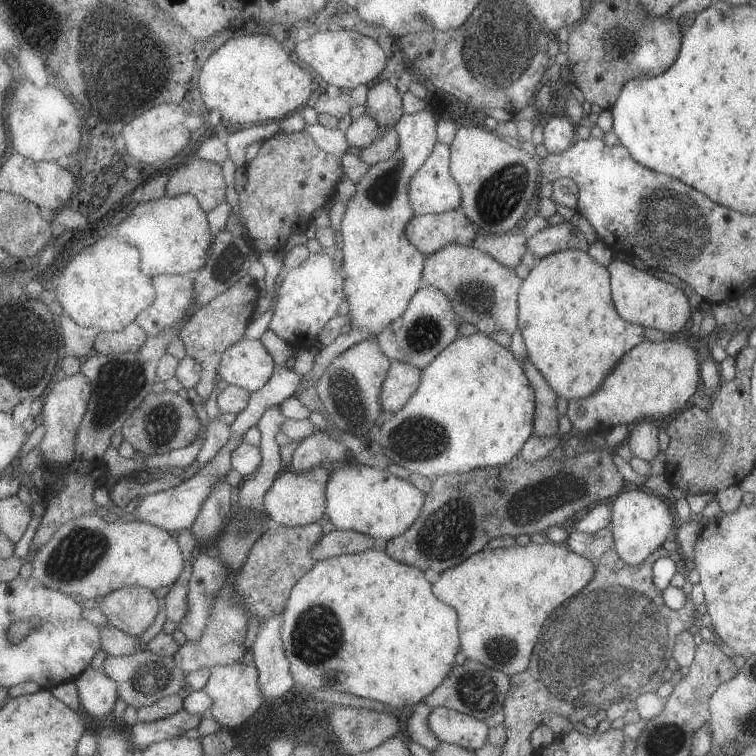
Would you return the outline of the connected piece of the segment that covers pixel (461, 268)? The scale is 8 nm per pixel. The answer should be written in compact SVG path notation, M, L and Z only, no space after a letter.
M449 244L425 259L424 284L445 292L460 322L470 322L486 335L504 331L512 336L519 328L517 298L522 281L513 268L500 264L493 256L473 246Z

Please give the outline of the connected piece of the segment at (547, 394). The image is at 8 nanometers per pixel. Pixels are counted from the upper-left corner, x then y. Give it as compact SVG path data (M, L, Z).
M528 360L523 366L524 372L535 390L535 419L533 432L539 437L561 436L558 430L557 394L547 383L544 375Z

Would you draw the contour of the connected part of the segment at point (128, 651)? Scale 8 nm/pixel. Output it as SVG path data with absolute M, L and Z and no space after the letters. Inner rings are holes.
M112 624L102 628L103 650L110 655L127 657L140 651L150 650L148 644L144 644L138 635L131 635Z

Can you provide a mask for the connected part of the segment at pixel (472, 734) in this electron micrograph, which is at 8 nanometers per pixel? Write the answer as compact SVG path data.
M446 707L433 708L429 727L442 743L455 744L469 751L484 746L489 735L485 721Z

